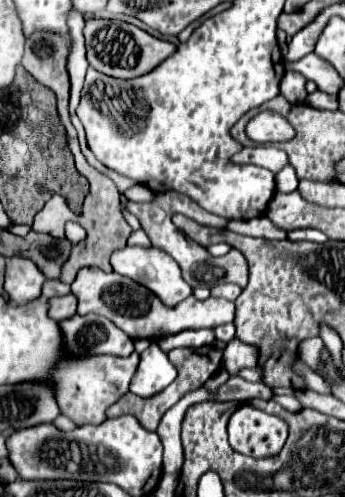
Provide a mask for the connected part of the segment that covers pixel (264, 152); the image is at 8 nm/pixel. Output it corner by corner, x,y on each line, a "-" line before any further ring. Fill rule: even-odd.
260,144
252,148
242,148
238,154
232,156
234,164
254,164
260,168
266,168
270,172
280,172
284,166
288,166
286,152
272,144

